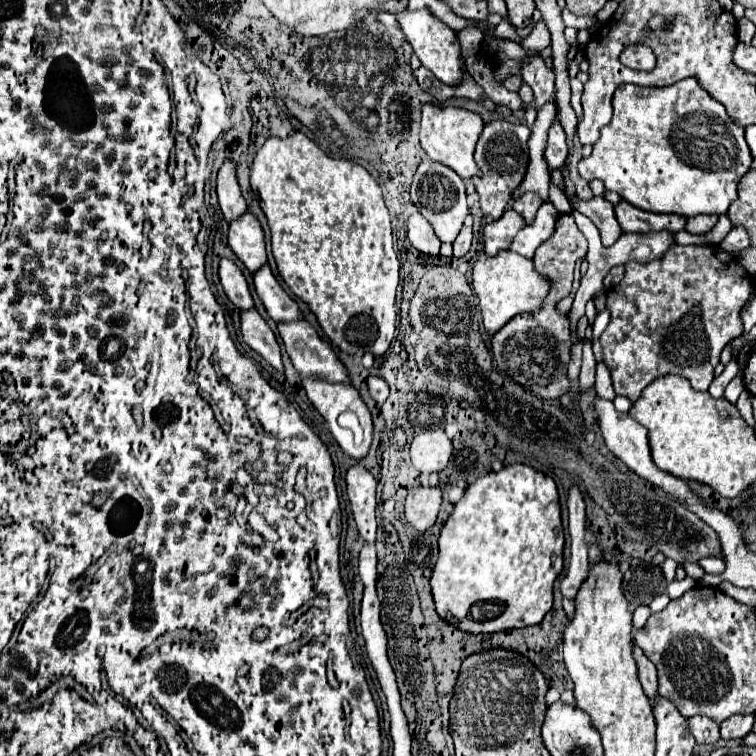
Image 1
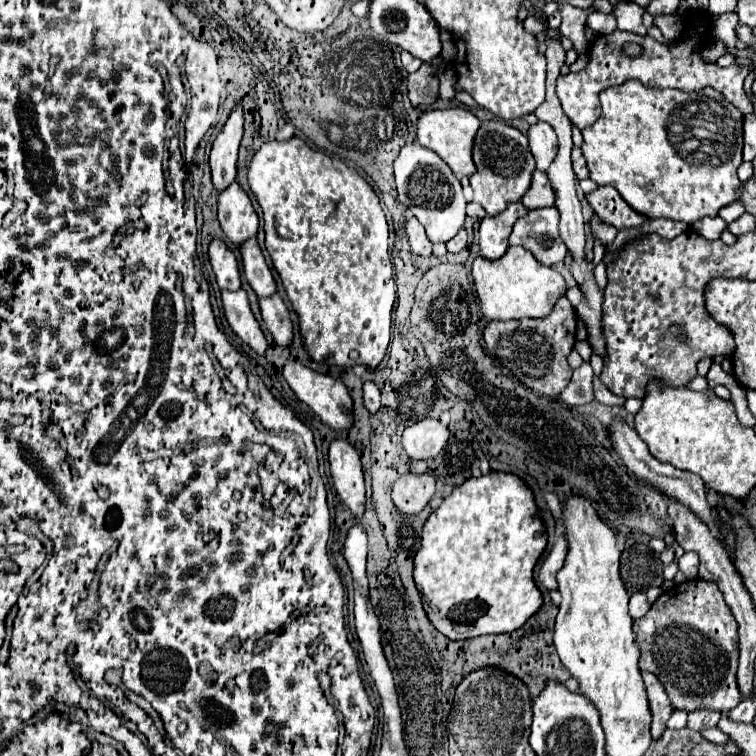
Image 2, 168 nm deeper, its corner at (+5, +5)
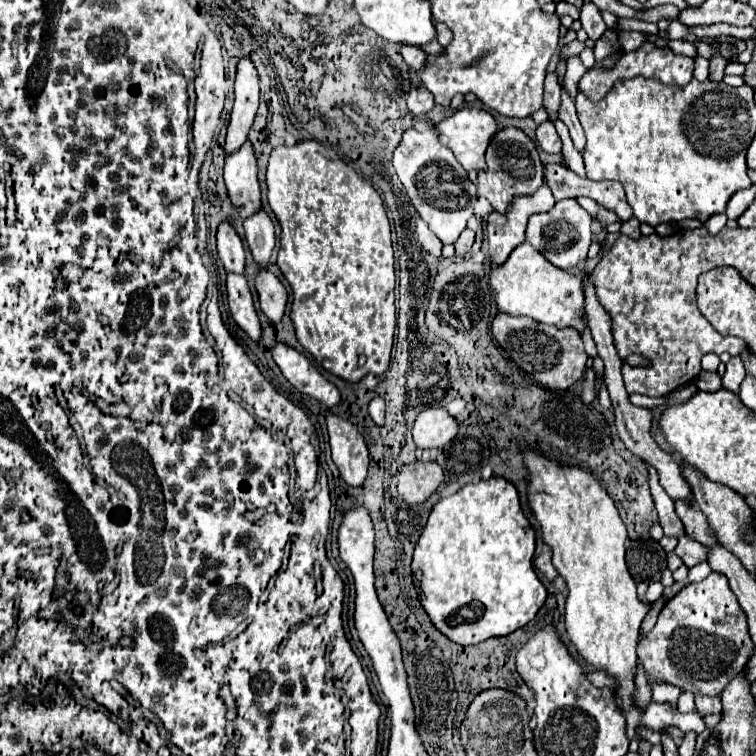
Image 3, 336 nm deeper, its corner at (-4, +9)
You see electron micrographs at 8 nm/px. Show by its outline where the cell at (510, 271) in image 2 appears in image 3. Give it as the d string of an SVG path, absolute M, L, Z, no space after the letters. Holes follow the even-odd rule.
M528 242L514 248L512 256L502 266L492 266L490 284L496 292L498 308L506 314L528 316L556 328L574 328L578 334L586 328L582 280L554 264L548 264L548 260L544 260L544 256L540 256L540 252L536 252Z

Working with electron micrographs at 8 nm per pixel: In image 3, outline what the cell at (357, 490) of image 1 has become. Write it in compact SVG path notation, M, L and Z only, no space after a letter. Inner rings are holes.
M336 414L326 416L326 426L332 460L338 466L342 480L350 486L360 486L368 470L368 448L362 434L352 422Z

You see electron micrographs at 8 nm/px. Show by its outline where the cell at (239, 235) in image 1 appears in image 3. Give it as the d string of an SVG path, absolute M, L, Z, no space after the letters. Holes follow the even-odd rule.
M246 140L236 152L226 156L224 182L234 208L238 208L242 218L260 210L260 184L258 166L252 144Z

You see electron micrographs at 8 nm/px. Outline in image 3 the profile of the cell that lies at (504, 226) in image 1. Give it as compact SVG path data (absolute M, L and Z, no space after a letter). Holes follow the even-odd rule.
M544 183L542 188L538 188L530 196L516 196L504 214L492 212L488 216L486 234L490 242L490 258L496 266L504 264L510 252L524 242L524 230L528 218L538 212L548 212L554 206L554 202L556 200L548 184Z

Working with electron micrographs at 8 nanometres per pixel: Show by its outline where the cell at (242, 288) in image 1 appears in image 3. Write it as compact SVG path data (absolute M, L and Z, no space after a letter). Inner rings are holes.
M220 222L216 232L218 256L226 268L226 272L244 272L244 246L230 222Z

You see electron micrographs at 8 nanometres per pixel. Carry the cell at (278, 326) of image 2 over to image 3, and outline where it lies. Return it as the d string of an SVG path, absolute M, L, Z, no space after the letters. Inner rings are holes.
M264 270L256 276L256 292L260 296L260 310L272 322L280 322L288 302L288 292L282 282L270 270Z

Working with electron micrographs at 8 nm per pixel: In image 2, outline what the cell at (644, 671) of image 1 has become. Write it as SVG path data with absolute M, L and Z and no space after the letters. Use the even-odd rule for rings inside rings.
M643 672L643 680L645 680L645 688L647 688L647 696L649 696L649 706L651 706L651 714L653 714L653 722L651 722L651 734L653 738L659 738L665 730L665 722L667 716L673 712L667 694L663 690L663 684L649 672Z

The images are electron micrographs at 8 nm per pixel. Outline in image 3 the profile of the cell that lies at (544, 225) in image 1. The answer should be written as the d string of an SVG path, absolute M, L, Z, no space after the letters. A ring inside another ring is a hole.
M574 198L558 200L550 212L530 216L526 228L526 242L530 242L554 266L562 270L574 268L588 256L588 246L592 242L590 220L590 214Z

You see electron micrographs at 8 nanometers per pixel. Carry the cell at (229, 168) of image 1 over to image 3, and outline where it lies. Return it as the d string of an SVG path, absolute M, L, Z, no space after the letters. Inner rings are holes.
M248 56L240 58L238 62L234 94L236 100L234 100L234 110L230 114L228 134L226 134L226 146L224 146L226 152L232 152L240 148L240 144L244 144L258 110L258 94L260 94L258 72Z

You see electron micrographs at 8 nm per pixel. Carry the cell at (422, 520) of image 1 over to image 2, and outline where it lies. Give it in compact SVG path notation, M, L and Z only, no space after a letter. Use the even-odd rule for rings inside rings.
M429 472L405 474L393 484L393 502L403 514L419 514L435 492L435 480Z

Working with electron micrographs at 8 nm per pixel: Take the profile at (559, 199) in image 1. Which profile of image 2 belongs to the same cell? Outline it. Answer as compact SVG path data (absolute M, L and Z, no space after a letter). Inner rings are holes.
M537 122L529 128L527 136L531 154L537 160L537 170L545 172L551 166L557 152L557 134L547 122Z

